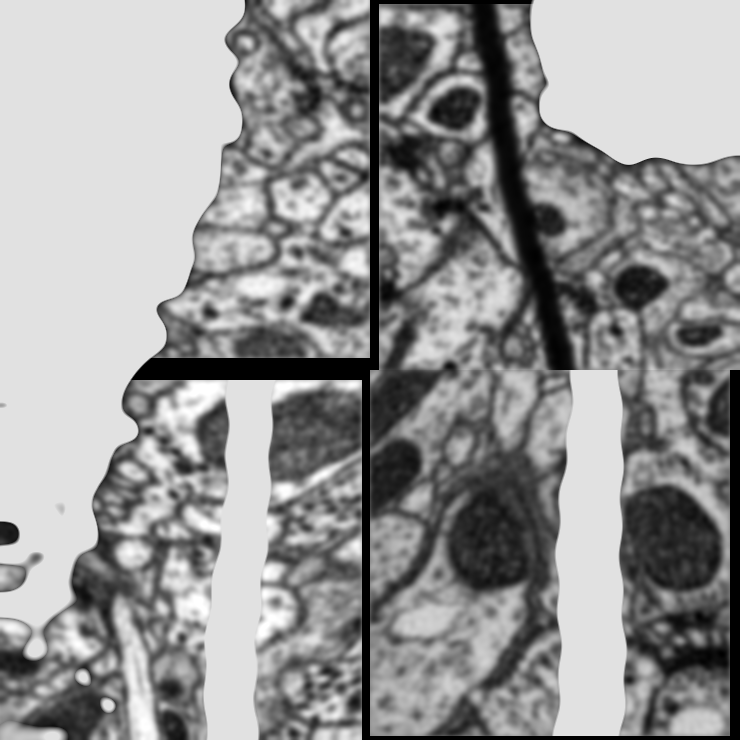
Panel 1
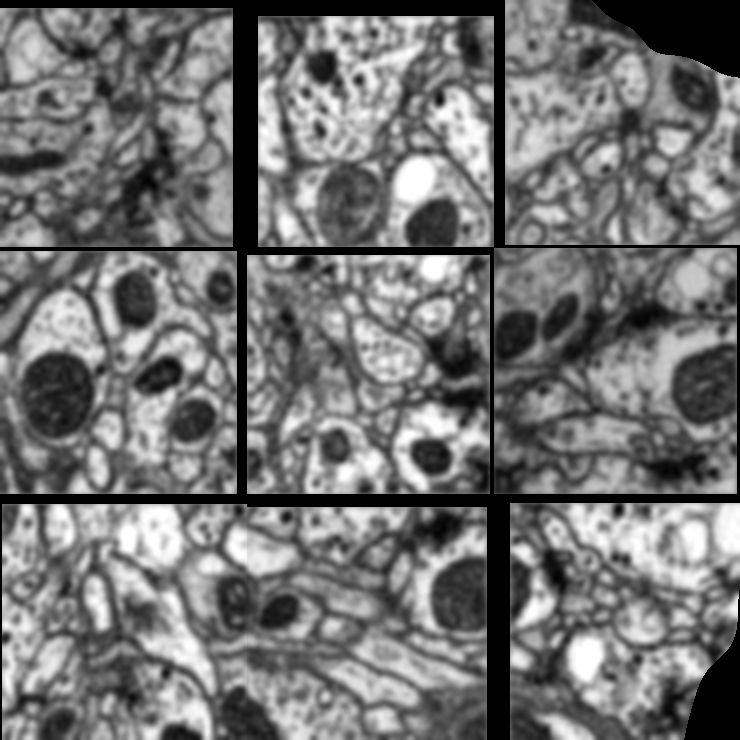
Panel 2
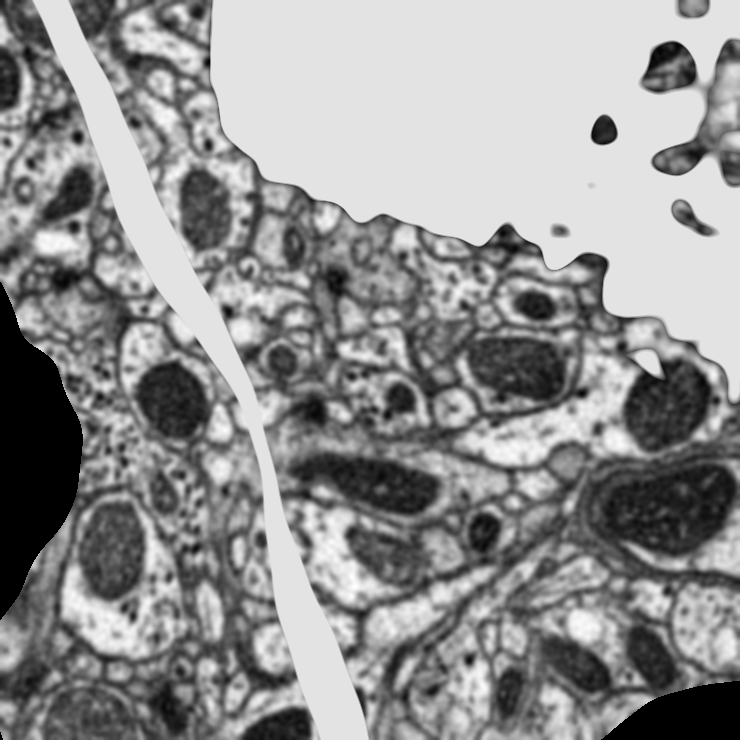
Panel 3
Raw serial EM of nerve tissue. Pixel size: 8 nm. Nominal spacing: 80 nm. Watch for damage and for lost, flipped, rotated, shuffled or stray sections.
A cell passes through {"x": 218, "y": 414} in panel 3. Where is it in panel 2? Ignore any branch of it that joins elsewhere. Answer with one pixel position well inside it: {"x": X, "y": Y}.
{"x": 97, "y": 466}

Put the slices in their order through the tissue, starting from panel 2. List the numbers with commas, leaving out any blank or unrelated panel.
2, 1, 3

